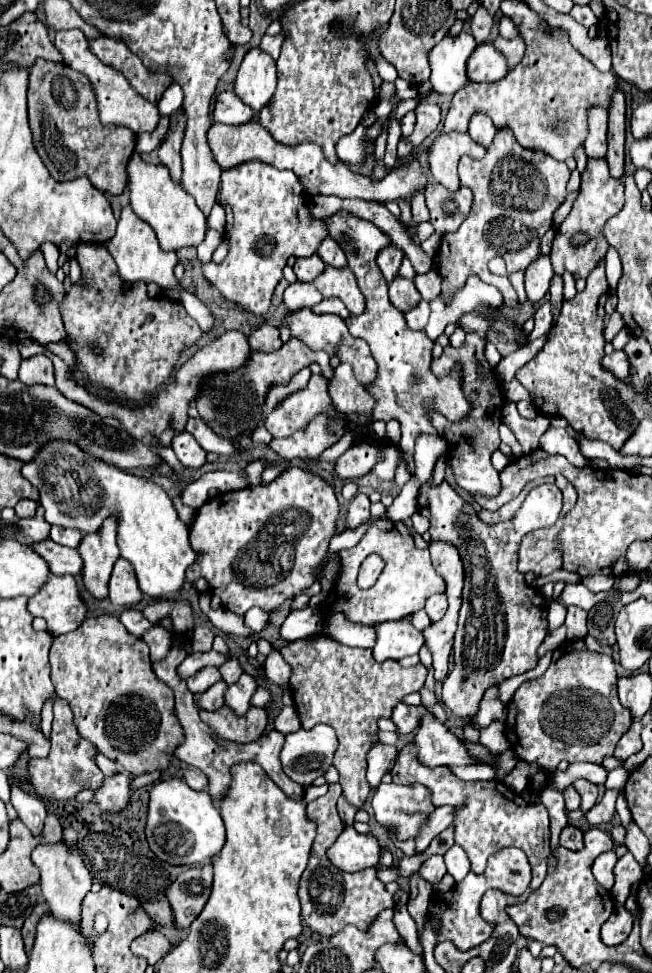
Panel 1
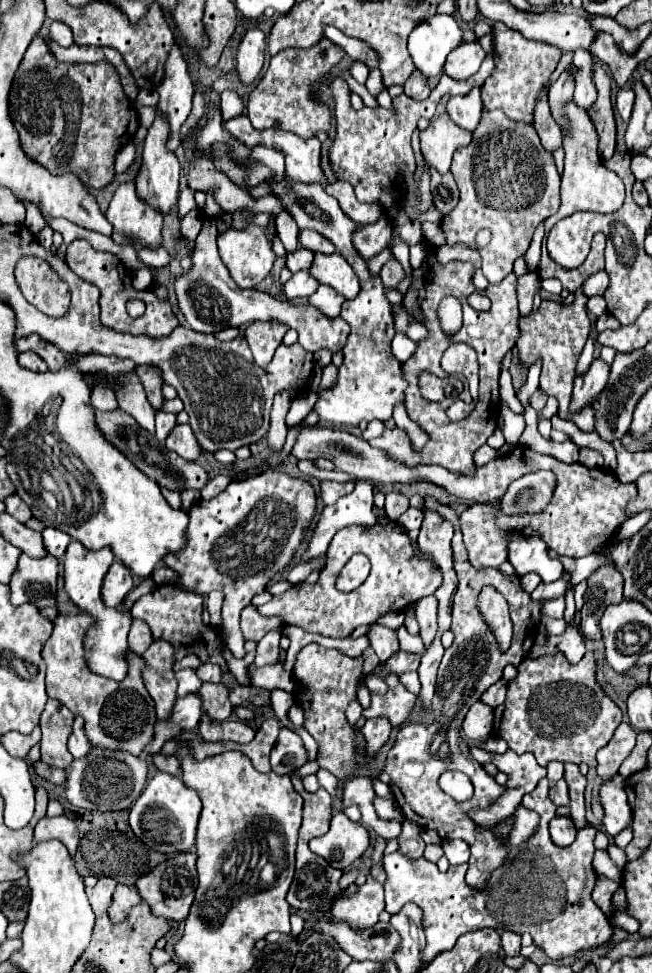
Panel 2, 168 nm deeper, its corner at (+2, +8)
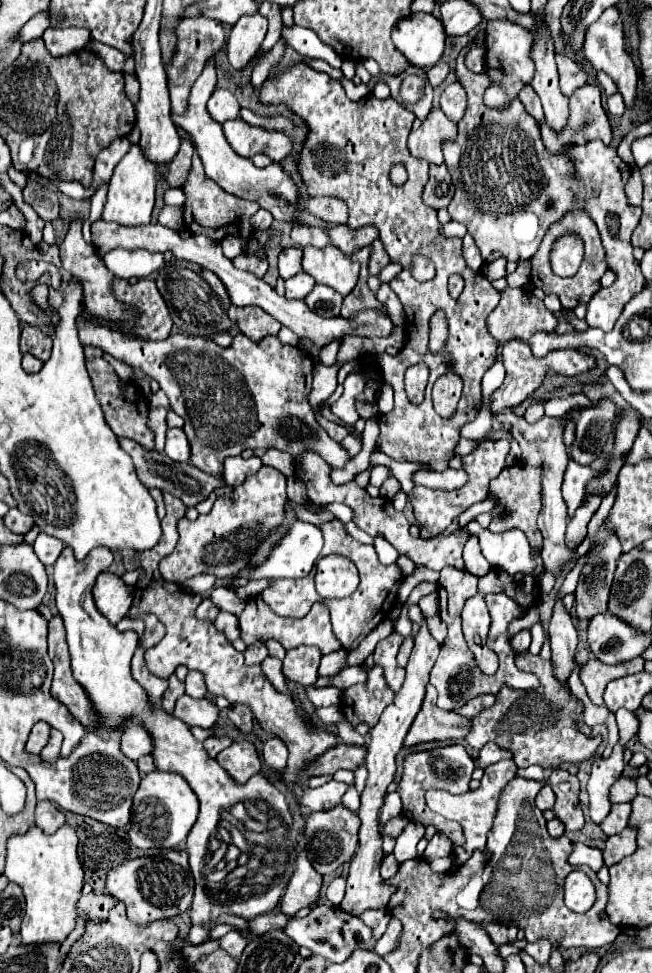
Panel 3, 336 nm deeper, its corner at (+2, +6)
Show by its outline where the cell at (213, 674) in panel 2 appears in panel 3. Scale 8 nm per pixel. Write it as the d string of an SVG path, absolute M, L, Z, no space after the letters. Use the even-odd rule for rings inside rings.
M189 671L187 673L187 679L185 679L185 695L199 699L199 697L205 697L205 693L207 693L207 689L201 683L201 675Z

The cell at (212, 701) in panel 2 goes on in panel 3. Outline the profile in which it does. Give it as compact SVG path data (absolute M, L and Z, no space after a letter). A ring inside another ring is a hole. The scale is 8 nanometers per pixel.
M181 695L175 703L173 715L179 717L189 727L197 725L201 729L209 729L215 725L215 721L219 717L219 709L215 703L211 703L205 697L203 699L191 699L189 695Z

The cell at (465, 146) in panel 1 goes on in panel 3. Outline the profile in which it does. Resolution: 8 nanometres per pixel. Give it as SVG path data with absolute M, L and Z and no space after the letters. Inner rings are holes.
M431 109L421 127L409 133L407 147L413 157L421 157L437 165L443 163L441 141L451 139L453 135L457 135L457 125L449 121L441 109Z

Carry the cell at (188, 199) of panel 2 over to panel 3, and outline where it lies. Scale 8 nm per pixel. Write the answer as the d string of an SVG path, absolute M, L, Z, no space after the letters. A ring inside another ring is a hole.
M163 207L161 211L159 211L159 217L157 217L157 223L159 225L163 225L163 227L169 227L169 229L181 229L183 225L181 225L181 217L183 217L183 213L181 213L181 207Z

